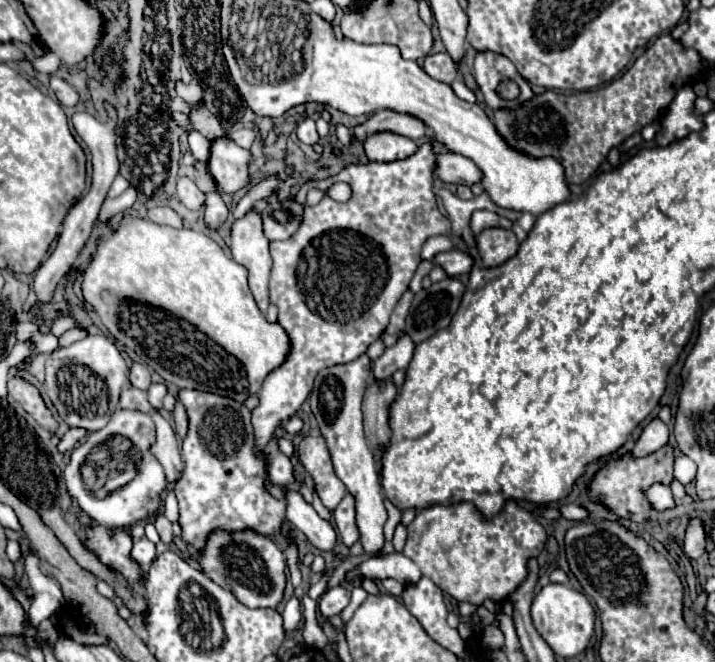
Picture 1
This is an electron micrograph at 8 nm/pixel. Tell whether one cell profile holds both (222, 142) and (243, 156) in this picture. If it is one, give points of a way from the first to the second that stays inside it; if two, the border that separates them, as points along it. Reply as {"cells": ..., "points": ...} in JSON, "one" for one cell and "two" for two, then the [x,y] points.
{"cells":"one","points":[[228,155]]}

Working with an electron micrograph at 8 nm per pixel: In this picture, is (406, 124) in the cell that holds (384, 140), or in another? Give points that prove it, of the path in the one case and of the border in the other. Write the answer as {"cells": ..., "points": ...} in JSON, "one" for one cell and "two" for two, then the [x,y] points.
{"cells":"two","points":[[365,140],[370,134],[377,134],[379,131],[392,131],[394,134],[404,135],[406,138],[413,139],[413,141],[415,141]]}

